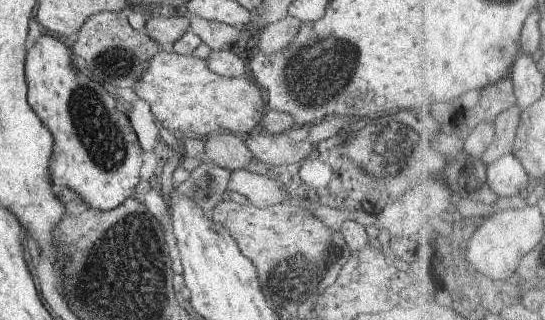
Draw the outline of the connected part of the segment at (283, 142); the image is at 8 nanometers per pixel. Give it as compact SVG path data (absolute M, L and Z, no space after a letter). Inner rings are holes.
M262 128L251 133L246 145L256 162L270 166L303 163L318 149L311 141L295 140L287 133L271 134Z

